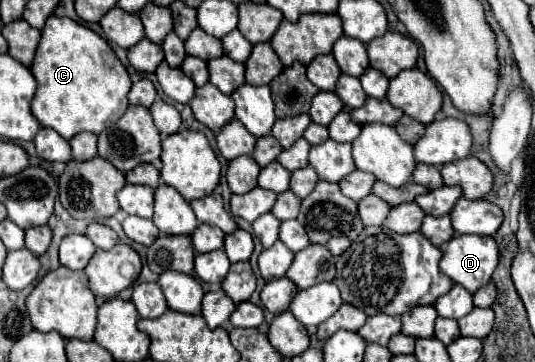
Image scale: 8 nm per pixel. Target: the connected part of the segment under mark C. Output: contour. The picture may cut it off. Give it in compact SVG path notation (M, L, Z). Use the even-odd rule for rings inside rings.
M48 17L30 69L38 81L30 109L42 127L58 131L64 139L72 139L82 131L98 135L116 123L128 107L132 83L126 67L106 39L68 17Z

